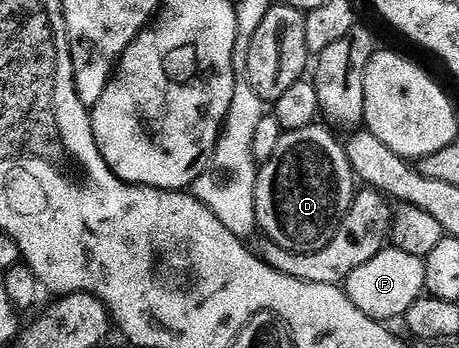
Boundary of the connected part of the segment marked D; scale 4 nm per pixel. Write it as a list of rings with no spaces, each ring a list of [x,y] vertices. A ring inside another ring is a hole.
[[[314,125],[282,134],[275,153],[260,168],[257,176],[257,202],[263,205],[259,227],[268,242],[295,253],[319,253],[341,229],[341,222],[349,216],[355,198],[355,176],[342,140],[337,140],[328,126]]]

